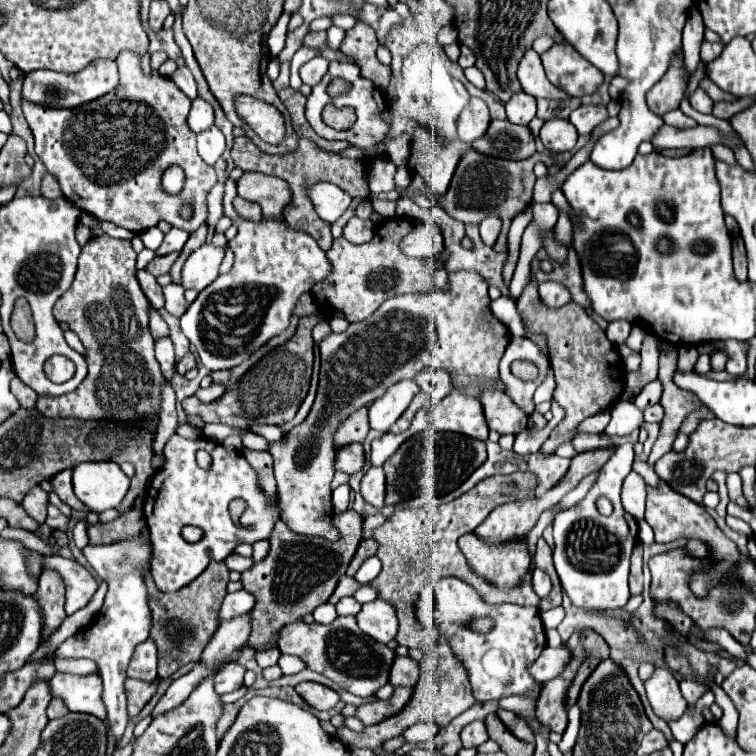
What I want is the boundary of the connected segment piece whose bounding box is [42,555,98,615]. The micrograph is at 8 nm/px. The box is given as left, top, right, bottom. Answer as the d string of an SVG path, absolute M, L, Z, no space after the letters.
M60 555L44 557L42 559L42 571L46 571L46 569L60 573L60 577L64 581L64 587L66 587L64 609L68 615L86 607L98 589L96 579L74 559L64 559Z

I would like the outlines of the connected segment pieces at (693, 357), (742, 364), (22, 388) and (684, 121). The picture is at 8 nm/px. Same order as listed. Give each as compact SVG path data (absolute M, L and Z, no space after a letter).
M682 345L679 349L676 372L685 373L693 371L699 356L697 348L694 346L688 347Z
M714 341L714 349L726 351L728 353L728 363L726 363L726 371L732 375L744 375L746 371L746 343L738 343L738 341L726 341L726 343L718 343Z
M18 377L10 383L10 389L12 389L12 393L16 395L16 399L20 401L20 407L24 407L24 409L32 409L34 407L34 403L36 403L36 391L32 391L28 385L24 385Z
M674 109L674 111L664 113L664 117L662 117L662 119L664 119L664 123L666 123L666 125L678 127L678 129L686 129L686 127L696 127L696 125L698 125L692 117L684 115L680 109Z

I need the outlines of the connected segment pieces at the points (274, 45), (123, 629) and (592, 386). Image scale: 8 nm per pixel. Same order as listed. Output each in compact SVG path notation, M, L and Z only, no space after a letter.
M282 13L282 17L278 19L278 23L272 27L270 35L268 35L268 49L270 55L278 55L284 49L284 41L286 41L286 25L290 21L290 13Z
M142 535L134 537L132 541L122 541L114 545L88 545L82 549L86 561L90 567L102 577L102 581L108 583L108 593L104 599L104 605L100 613L96 615L96 621L92 627L72 635L66 639L58 649L56 657L88 657L96 661L98 673L104 681L104 693L102 701L106 705L106 721L108 727L116 739L116 743L122 739L126 723L128 723L128 713L126 713L126 693L124 693L124 681L126 681L126 667L128 661L136 649L138 643L144 643L150 633L150 609L146 601L146 585L144 577L140 571L140 565L144 561L152 559L152 545L142 541Z
M530 275L530 281L518 297L516 305L528 329L532 333L546 335L548 339L550 363L558 383L554 399L566 411L566 417L556 427L556 433L548 437L540 449L544 455L554 455L556 447L572 437L572 429L576 429L580 421L612 407L620 399L624 389L624 365L606 333L592 317L588 317L588 313L580 305L570 301L560 309L548 309L538 297L538 281L534 275Z

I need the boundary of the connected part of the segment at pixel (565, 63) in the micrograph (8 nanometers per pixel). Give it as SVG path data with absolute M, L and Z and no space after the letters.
M552 45L540 55L546 77L568 95L592 95L602 85L602 71L588 63L572 45Z

